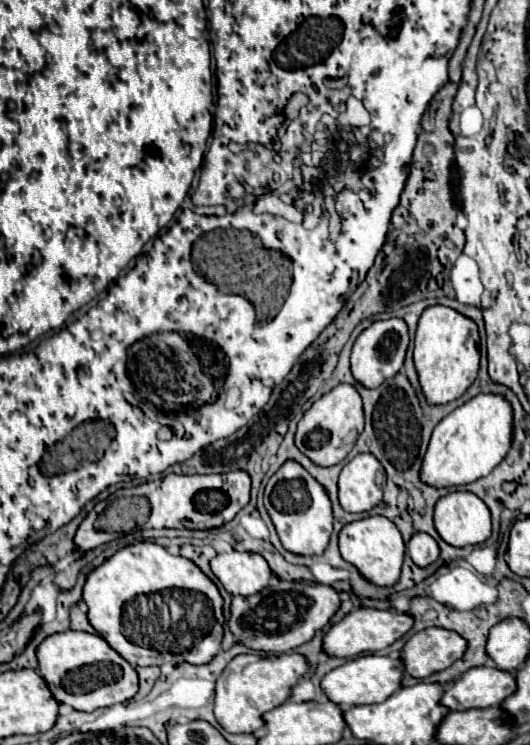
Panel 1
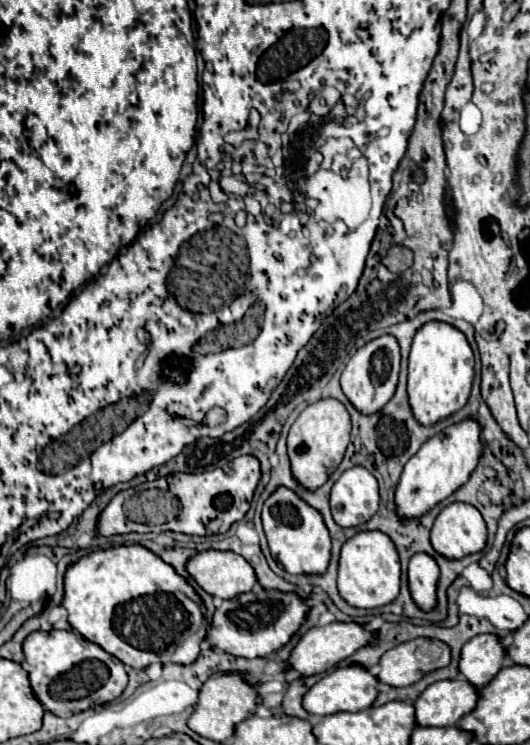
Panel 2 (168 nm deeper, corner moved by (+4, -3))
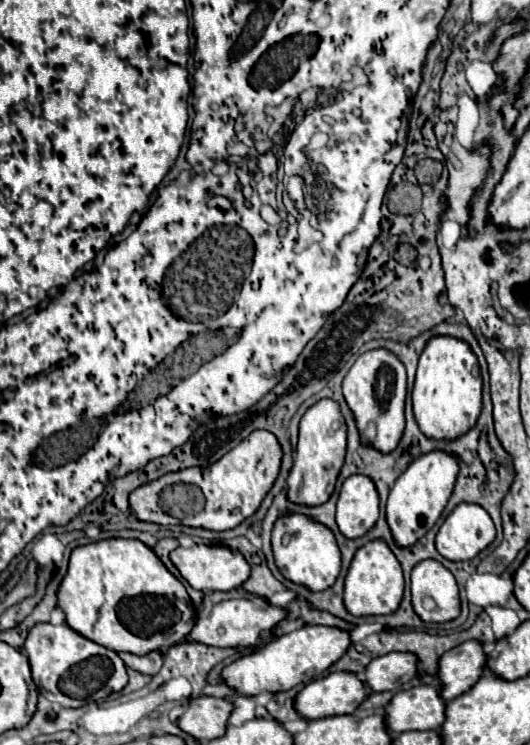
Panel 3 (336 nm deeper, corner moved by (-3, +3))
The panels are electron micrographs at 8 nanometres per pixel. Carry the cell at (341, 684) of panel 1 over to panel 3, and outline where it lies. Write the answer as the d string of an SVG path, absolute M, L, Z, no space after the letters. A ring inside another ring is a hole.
M332 672L304 686L296 696L296 710L310 718L352 714L366 700L366 686L356 674Z

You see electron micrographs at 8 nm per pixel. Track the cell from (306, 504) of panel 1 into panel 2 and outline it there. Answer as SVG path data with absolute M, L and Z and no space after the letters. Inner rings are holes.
M277 488L277 492L267 498L261 518L271 556L289 574L325 574L331 560L331 538L321 514L315 508L309 508L289 488Z

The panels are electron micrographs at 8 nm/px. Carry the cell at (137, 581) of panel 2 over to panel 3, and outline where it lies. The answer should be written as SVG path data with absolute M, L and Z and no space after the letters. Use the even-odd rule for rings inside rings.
M110 538L72 550L68 572L58 590L58 606L66 612L66 622L78 634L114 650L130 652L136 656L150 654L154 650L168 650L182 640L188 640L192 626L196 624L196 610L184 584L162 564L162 560L140 540Z

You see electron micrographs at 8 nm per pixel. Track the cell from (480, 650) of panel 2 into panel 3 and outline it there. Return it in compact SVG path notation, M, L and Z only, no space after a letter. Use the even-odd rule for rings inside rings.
M464 642L452 650L448 650L440 658L438 678L442 682L442 698L452 700L464 692L468 692L484 674L488 664L488 654L484 654L484 646L480 642Z

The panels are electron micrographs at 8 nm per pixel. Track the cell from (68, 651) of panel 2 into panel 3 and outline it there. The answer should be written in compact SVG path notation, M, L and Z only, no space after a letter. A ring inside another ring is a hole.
M36 624L26 638L24 650L30 660L32 680L40 694L64 708L80 708L90 702L100 702L128 684L126 666L114 650L84 638L66 624Z

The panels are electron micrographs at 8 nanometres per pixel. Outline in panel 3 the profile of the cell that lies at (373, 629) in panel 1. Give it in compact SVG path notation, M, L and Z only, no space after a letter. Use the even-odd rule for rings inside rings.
M304 626L290 634L280 636L278 640L266 644L260 652L244 656L224 668L224 678L228 686L236 688L244 696L258 696L260 692L282 692L298 684L308 684L314 676L328 670L336 660L340 660L348 646L350 634L334 626Z

